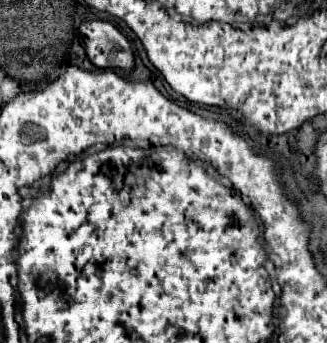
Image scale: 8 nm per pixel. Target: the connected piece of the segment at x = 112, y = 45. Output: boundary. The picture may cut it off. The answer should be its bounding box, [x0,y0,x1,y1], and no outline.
[79,20,135,70]

